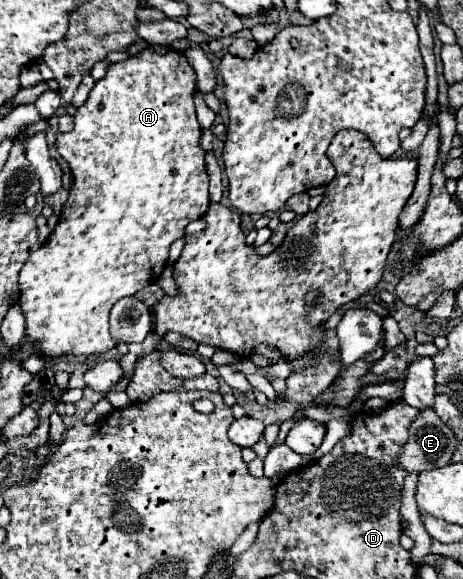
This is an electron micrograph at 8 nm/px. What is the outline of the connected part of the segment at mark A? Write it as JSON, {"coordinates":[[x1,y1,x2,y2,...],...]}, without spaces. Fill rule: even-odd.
{"coordinates":[[146,46,142,52,130,56,124,62,116,62,108,66,108,72,102,80,94,84,94,88,88,94,88,100,76,110,74,114,74,130,66,134,56,136,56,150,58,154,68,162,74,178,74,186,70,190,70,196,62,208,60,220,54,228,54,232,48,236,48,240,30,254,24,268,20,270,20,306,26,316,26,338,38,346,38,352,44,356,66,356,66,354,100,354,116,346,108,332,108,314,110,308,124,296,132,296,150,282,154,282,166,260,168,260,168,248,174,240,184,236,184,226,190,220,202,218,206,214,210,198,208,198,208,174,204,168,204,150,200,148,200,124,196,120,194,102,192,96,196,92,196,76,190,68,184,54,172,48,160,48,160,46]]}

